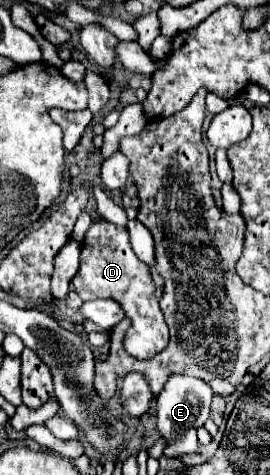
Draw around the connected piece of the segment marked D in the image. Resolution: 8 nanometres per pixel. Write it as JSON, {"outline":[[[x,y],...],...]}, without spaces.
{"outline":[[[93,221],[81,245],[81,265],[77,275],[73,277],[73,287],[83,301],[93,301],[103,297],[103,299],[113,299],[123,307],[125,315],[132,323],[125,333],[123,343],[129,355],[137,359],[149,359],[155,353],[163,351],[163,347],[167,347],[169,329],[167,329],[167,323],[163,321],[163,313],[155,297],[151,271],[131,251],[129,235],[125,227],[117,227],[107,221]]]}

